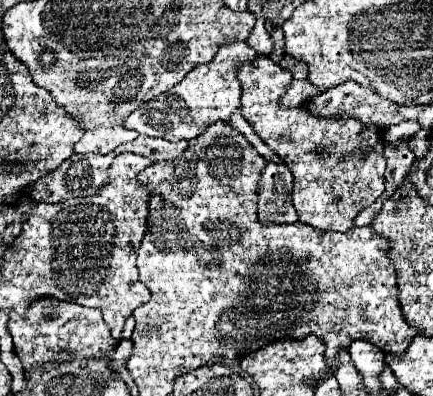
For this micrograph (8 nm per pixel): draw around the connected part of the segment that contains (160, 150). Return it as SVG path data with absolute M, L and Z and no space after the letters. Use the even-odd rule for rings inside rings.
M152 139L150 143L154 145L156 157L162 157L162 159L174 159L174 157L178 157L186 149L186 141L168 143L168 141L162 141L162 139Z

